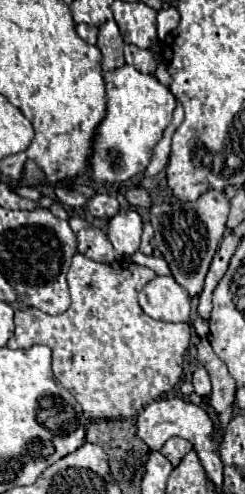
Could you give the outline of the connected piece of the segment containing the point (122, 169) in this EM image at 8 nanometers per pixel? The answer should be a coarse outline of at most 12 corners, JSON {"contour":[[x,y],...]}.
{"contour":[[123,66],[103,76],[107,112],[89,176],[119,184],[149,166],[175,98]]}

